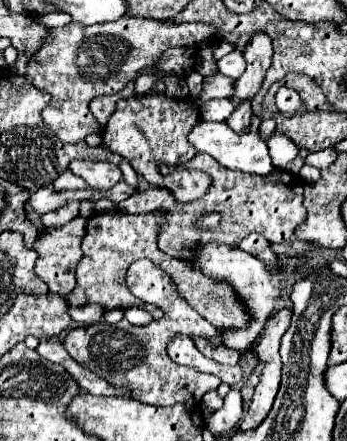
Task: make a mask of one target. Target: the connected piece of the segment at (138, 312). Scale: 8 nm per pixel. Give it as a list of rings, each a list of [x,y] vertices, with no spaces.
[[[132,307],[132,309],[124,309],[124,319],[128,319],[132,325],[144,325],[144,323],[152,321],[152,315],[146,309]]]

